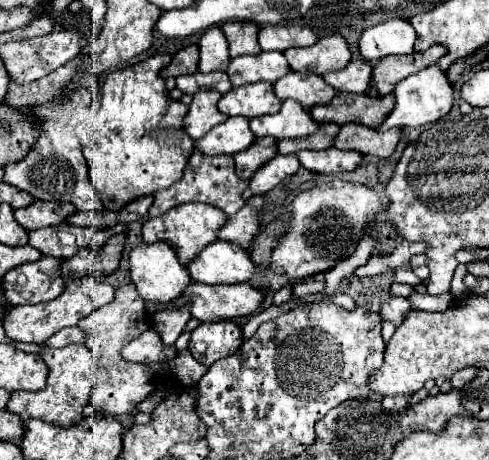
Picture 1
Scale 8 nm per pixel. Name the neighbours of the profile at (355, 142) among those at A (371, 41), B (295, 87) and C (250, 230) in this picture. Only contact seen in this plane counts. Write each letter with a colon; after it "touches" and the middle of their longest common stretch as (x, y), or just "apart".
A: apart
B: apart
C: apart

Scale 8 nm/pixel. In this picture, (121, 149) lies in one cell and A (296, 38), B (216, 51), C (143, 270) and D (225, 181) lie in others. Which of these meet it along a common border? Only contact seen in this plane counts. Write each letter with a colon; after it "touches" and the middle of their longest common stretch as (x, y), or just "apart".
A: apart
B: apart
C: apart
D: touches (180, 177)

